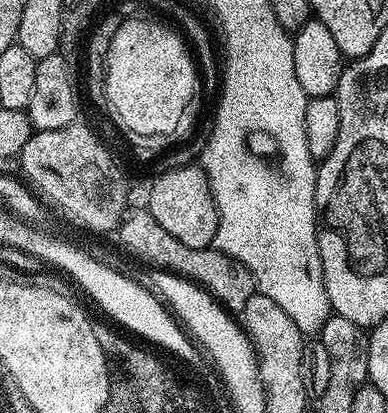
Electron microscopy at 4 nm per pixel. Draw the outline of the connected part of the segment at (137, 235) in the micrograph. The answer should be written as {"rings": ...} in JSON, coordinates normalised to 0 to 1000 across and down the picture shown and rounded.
{"rings":[[[351,504],[338,535],[320,547],[317,576],[338,593],[343,608],[335,620],[351,634],[371,632],[371,644],[472,668],[474,676],[531,700],[588,753],[624,753],[642,714],[662,707],[652,666],[611,627],[552,598],[521,603],[464,588],[459,579],[446,579],[446,569],[436,569],[436,559],[425,559],[425,550],[415,550],[415,540],[405,540],[405,530],[394,530],[394,521],[376,504]]]}

